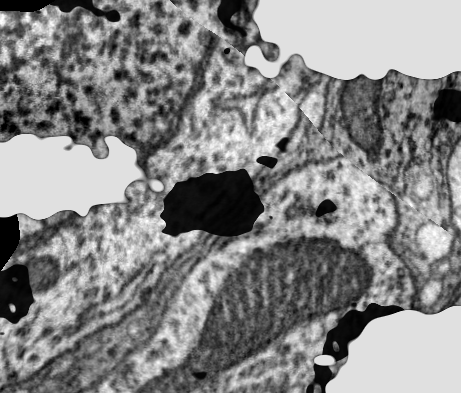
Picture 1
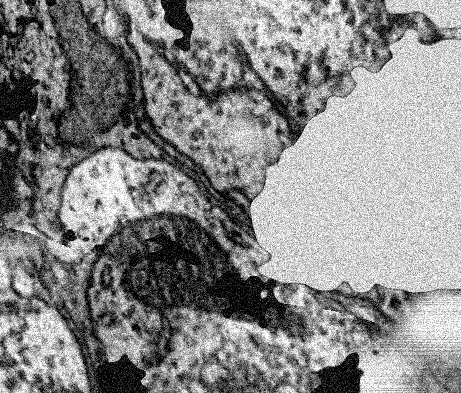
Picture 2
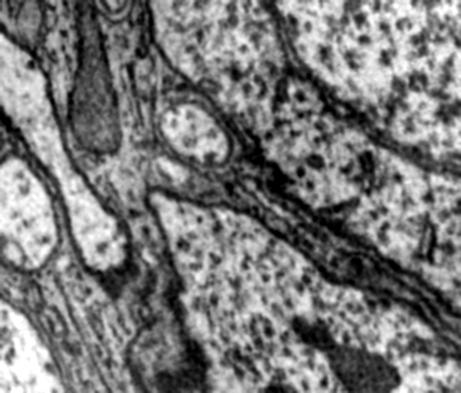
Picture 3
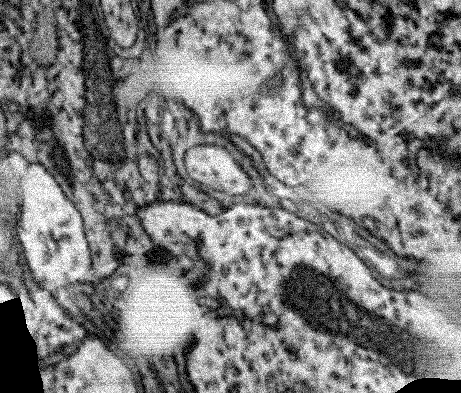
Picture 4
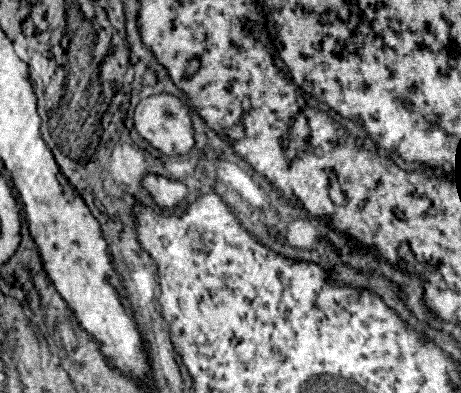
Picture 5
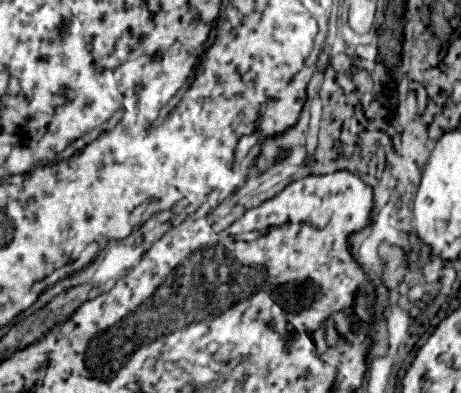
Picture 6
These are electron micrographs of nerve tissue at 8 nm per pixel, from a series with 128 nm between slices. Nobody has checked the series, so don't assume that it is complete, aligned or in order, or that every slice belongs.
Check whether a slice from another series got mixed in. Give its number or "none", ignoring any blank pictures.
none

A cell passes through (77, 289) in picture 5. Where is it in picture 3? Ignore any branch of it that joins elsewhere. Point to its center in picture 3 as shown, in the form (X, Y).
(13, 72)

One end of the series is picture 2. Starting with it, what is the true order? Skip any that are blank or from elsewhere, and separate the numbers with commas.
2, 1, 6, 4, 3, 5

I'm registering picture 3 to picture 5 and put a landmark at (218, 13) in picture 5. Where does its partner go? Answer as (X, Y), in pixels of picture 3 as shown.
(243, 11)

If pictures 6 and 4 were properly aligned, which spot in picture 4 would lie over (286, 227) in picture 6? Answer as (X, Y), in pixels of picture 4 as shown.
(244, 225)

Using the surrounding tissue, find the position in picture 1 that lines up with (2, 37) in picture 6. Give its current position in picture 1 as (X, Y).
(18, 85)

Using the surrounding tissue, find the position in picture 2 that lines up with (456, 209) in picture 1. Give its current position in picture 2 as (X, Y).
(26, 186)

